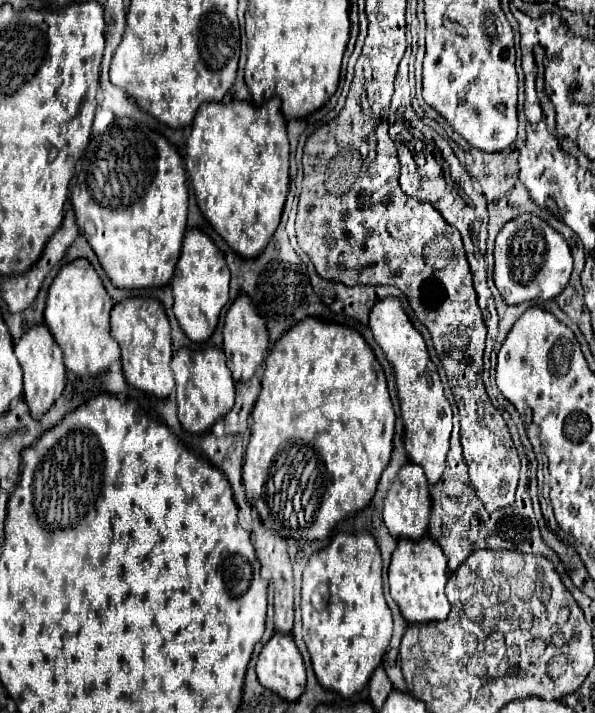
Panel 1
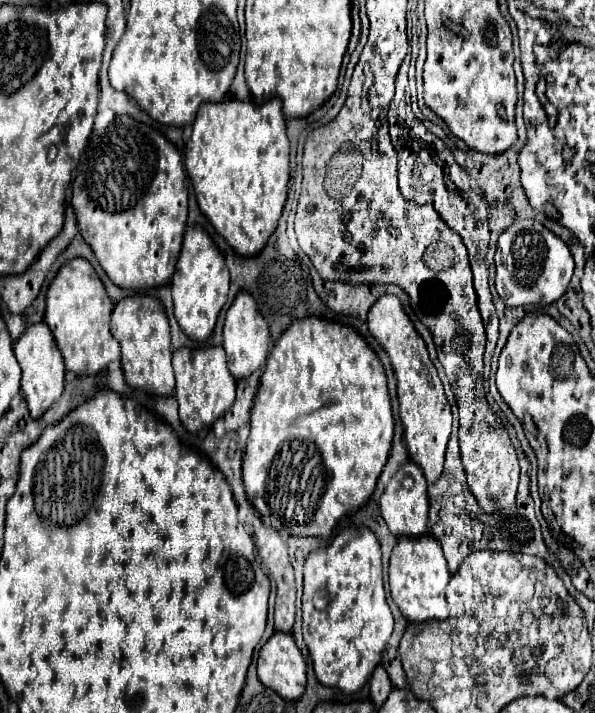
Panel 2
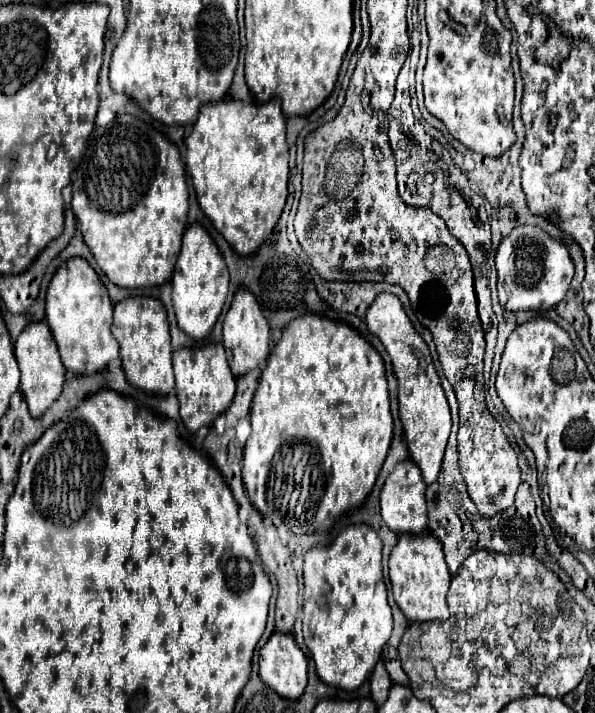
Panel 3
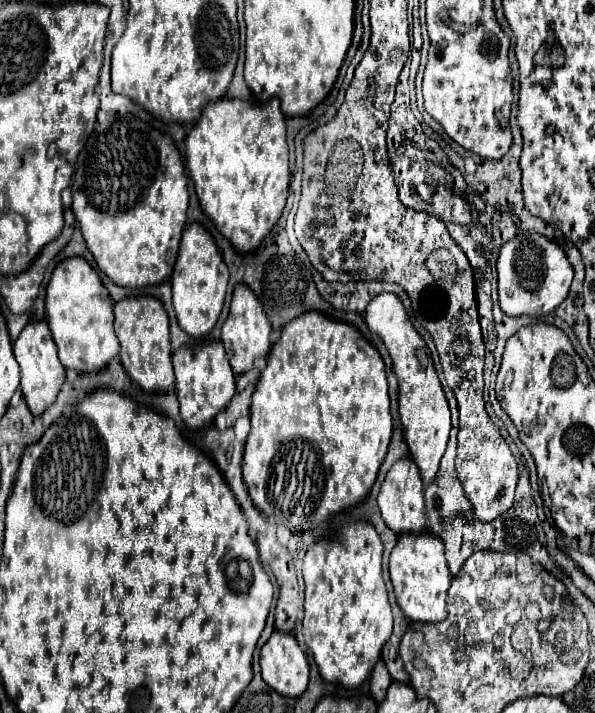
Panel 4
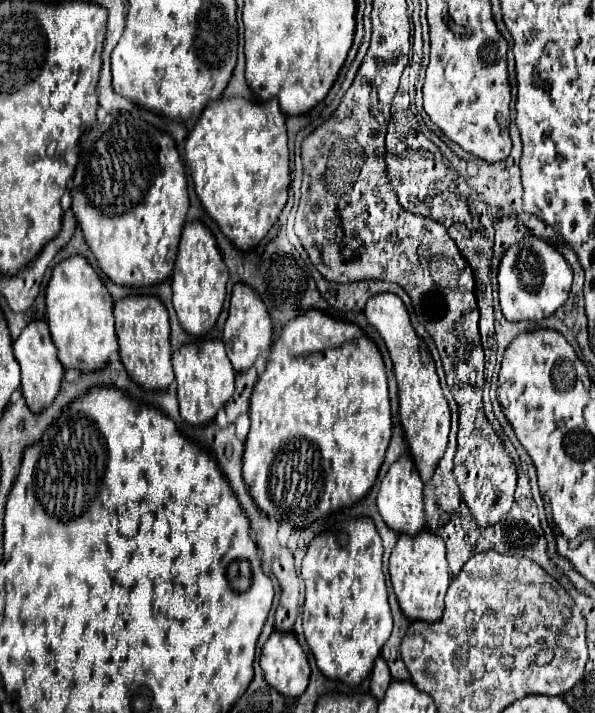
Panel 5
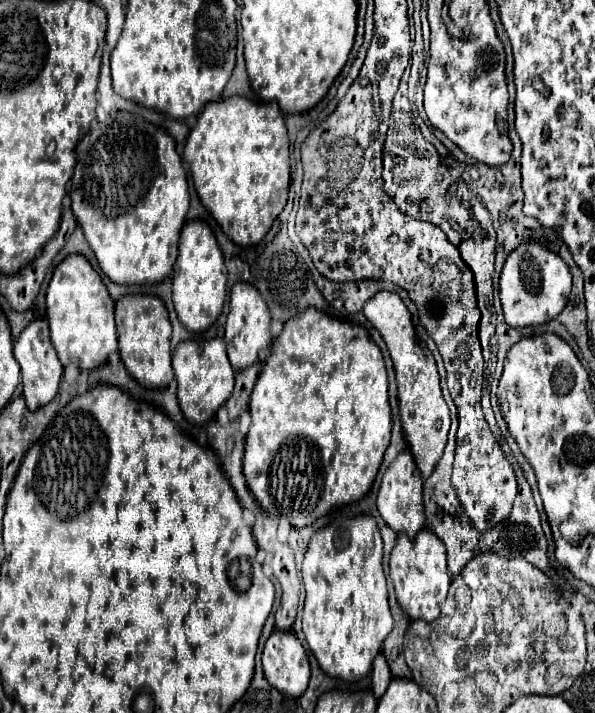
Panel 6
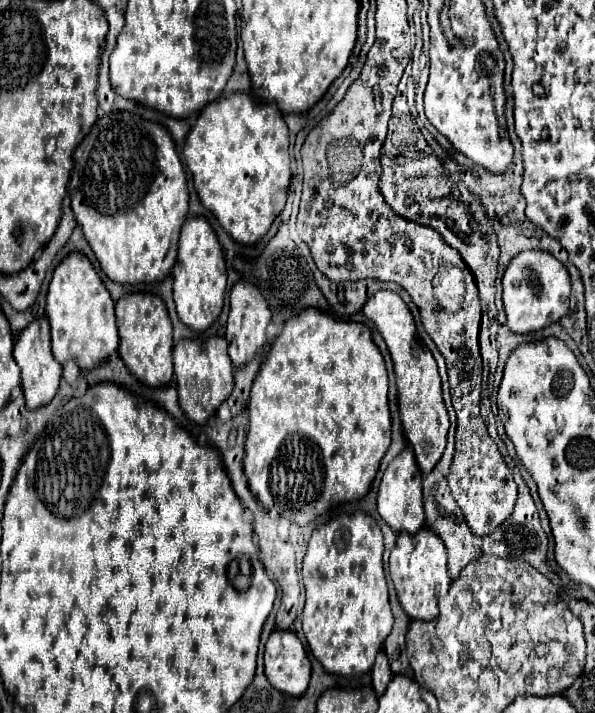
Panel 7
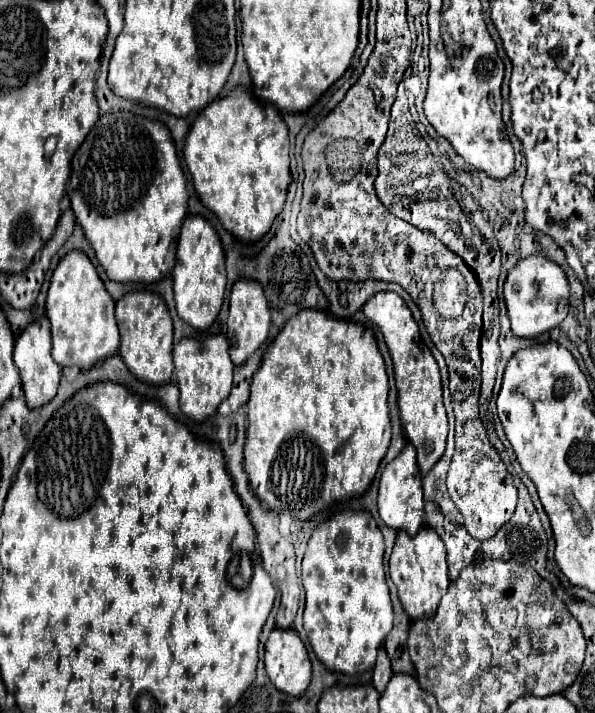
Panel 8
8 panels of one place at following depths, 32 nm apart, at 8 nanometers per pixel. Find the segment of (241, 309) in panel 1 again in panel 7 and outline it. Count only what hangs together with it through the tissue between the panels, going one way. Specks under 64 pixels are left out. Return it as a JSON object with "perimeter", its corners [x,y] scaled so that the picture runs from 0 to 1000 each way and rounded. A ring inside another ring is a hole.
{"perimeter":[[[397,396],[387,410],[387,440],[380,454],[380,480],[383,480],[383,499],[393,516],[407,516],[430,499],[430,494],[447,482],[447,460],[454,454],[454,432],[427,398]]]}

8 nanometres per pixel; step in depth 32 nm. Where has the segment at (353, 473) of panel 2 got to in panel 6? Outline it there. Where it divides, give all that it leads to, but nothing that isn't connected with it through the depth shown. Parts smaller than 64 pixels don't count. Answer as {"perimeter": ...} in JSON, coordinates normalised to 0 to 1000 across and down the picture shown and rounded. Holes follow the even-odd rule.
{"perimeter":[[[518,432],[477,454],[437,522],[420,561],[420,606],[413,612],[410,670],[430,704],[457,724],[481,724],[494,738],[521,738],[565,710],[615,696],[655,623],[655,567],[649,513],[618,466]]]}

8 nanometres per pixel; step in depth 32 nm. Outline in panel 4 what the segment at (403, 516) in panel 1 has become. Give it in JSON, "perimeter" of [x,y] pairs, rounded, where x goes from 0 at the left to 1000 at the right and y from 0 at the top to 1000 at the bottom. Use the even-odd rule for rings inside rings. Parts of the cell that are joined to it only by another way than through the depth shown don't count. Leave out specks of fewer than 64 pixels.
{"perimeter":[[[692,642],[669,645],[652,662],[642,687],[635,693],[635,710],[642,727],[655,743],[666,749],[706,749],[716,741],[716,712],[713,712],[713,676],[706,670],[706,659],[692,648]]]}

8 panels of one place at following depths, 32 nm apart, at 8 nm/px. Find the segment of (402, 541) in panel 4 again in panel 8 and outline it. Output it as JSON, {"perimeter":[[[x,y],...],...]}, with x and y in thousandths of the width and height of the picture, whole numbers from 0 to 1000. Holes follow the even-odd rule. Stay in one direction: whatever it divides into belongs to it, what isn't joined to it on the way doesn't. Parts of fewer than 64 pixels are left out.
{"perimeter":[[[719,738],[706,741],[706,746],[699,752],[689,752],[686,746],[669,746],[662,771],[655,777],[652,802],[655,802],[659,816],[669,825],[672,844],[692,870],[709,867],[709,864],[726,864],[726,858],[733,858],[733,853],[736,853],[743,833],[756,822],[756,808],[750,799],[746,760]]]}

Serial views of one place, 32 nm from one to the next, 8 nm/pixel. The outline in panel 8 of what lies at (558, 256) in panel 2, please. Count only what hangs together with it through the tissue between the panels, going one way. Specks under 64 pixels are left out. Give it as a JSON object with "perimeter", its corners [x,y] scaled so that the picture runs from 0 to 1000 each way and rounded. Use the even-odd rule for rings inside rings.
{"perimeter":[[[891,356],[884,362],[874,362],[864,376],[857,376],[847,396],[847,424],[861,466],[874,474],[894,474],[931,457],[941,457],[941,452],[955,440],[955,415],[958,398],[951,381],[931,365],[911,356]]]}

